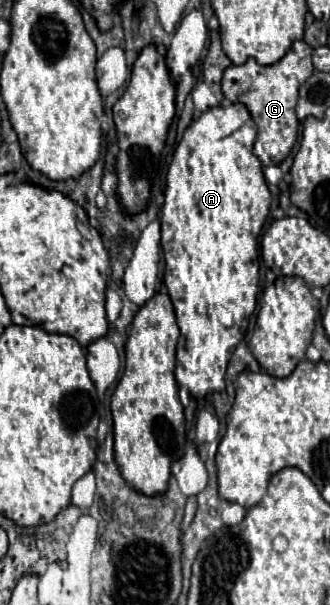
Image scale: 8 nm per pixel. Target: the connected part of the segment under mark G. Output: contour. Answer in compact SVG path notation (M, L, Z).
M297 40L277 64L261 66L253 58L249 58L241 66L229 66L223 74L221 86L225 98L229 98L231 102L243 102L249 108L253 122L257 124L257 142L253 152L263 162L263 166L281 164L289 156L297 140L299 120L295 116L295 106L301 84L313 74L311 54L313 48L307 42Z

